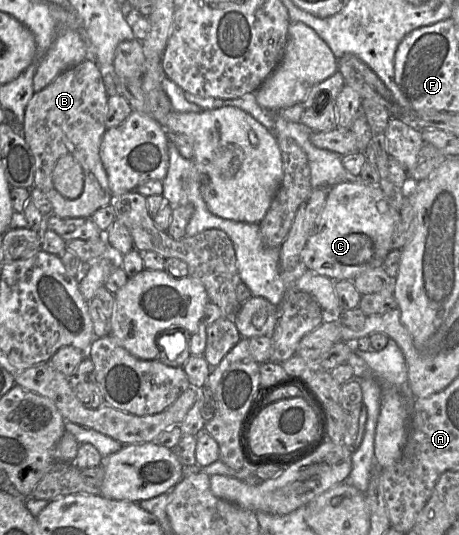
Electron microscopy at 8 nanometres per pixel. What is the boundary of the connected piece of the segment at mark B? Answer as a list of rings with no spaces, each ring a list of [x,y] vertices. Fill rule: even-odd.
[[[85,59],[57,76],[48,86],[35,92],[25,109],[23,137],[35,160],[34,187],[38,188],[50,201],[52,214],[61,218],[91,217],[98,209],[110,204],[112,192],[109,188],[107,173],[100,158],[100,145],[106,131],[108,94],[102,74],[93,59]],[[72,155],[81,165],[84,174],[83,191],[75,199],[63,197],[54,187],[52,173],[58,159]]]

